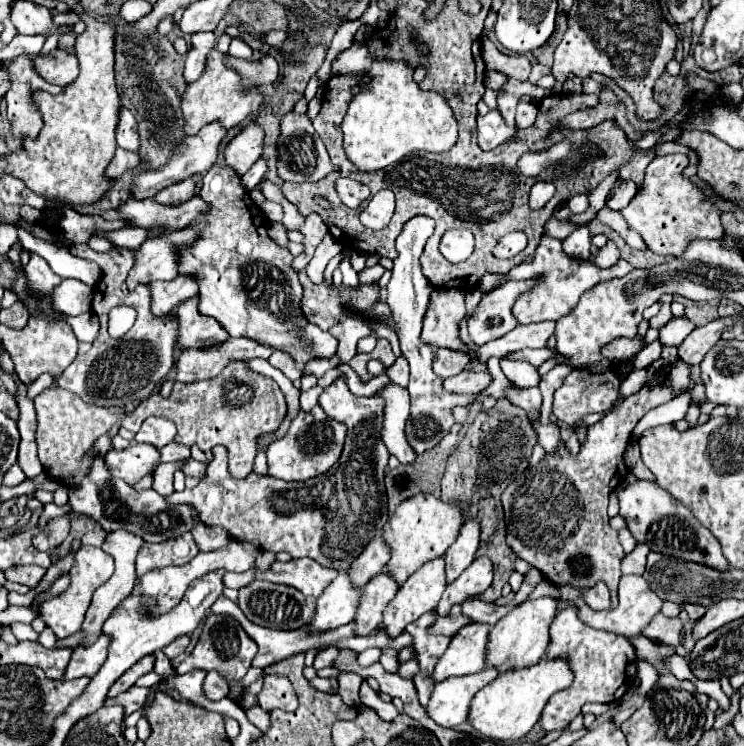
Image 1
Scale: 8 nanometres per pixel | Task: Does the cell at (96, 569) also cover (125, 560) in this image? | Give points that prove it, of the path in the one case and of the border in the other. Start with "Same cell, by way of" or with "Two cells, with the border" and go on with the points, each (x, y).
Two cells, with the border (81, 630), (81, 623), (84, 623), (85, 615), (92, 603), (94, 592), (113, 574), (113, 558), (110, 554), (104, 552), (102, 547)

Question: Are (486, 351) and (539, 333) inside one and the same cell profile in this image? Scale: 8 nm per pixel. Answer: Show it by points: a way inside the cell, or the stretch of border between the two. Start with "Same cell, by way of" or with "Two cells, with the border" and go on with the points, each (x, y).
Same cell, by way of (513, 344)

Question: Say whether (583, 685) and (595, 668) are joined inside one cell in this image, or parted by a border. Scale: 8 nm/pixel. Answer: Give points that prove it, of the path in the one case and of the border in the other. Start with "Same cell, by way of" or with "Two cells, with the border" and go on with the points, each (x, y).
Same cell, by way of (590, 677)

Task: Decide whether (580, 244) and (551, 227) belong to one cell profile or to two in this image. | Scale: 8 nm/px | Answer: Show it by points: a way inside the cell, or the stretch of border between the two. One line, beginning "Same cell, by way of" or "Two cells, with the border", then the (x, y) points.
Two cells, with the border (562, 241), (568, 238), (568, 236), (570, 236), (570, 234), (572, 234), (574, 231), (578, 230), (581, 227), (581, 225)

